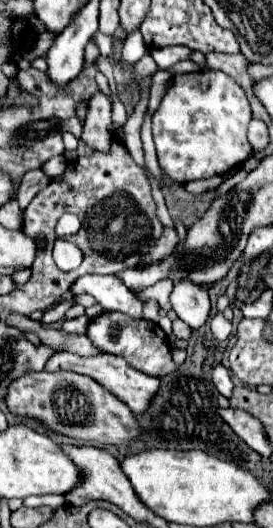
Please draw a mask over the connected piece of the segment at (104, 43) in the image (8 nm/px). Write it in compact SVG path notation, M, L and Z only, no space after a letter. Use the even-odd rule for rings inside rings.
M97 31L97 33L93 35L93 41L95 41L95 45L97 45L97 49L99 49L101 55L105 55L105 57L111 55L111 41L113 41L113 39L111 39L109 35L103 35L103 33Z

